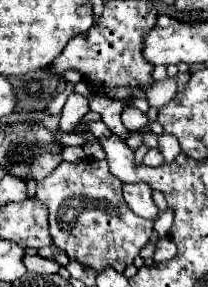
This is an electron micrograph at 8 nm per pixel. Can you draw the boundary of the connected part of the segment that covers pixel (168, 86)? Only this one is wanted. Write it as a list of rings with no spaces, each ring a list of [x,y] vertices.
[[[168,76],[166,80],[160,80],[160,82],[154,82],[152,88],[144,88],[144,94],[146,94],[146,100],[150,106],[154,108],[162,108],[166,106],[174,94],[177,93],[177,77]]]

